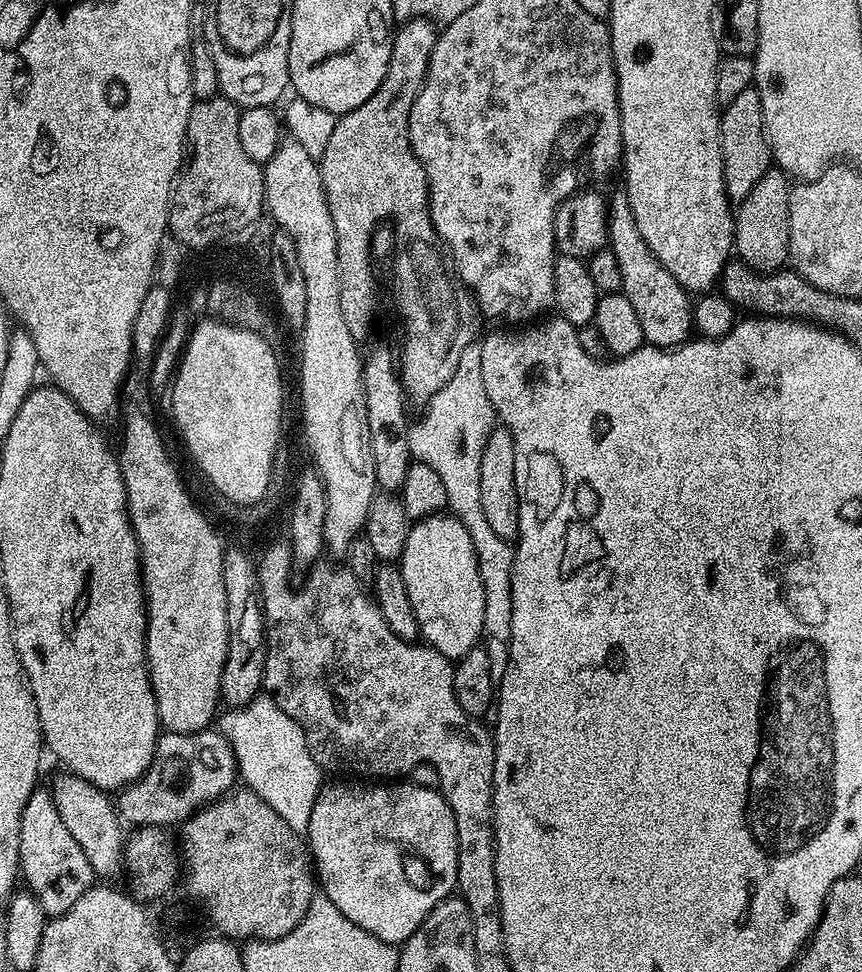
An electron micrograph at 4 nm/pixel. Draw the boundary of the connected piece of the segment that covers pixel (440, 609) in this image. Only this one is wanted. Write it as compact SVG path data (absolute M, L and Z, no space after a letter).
M441 514L415 521L406 538L406 550L400 555L398 567L406 582L406 594L410 594L410 606L414 606L414 614L418 618L420 636L428 647L438 650L455 662L481 643L484 636L486 598L482 590L482 578L478 574L474 542L470 542L470 534L457 516Z

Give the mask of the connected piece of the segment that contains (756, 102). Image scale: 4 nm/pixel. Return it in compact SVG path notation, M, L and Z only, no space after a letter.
M755 87L742 90L734 102L723 105L720 114L720 145L724 163L724 189L729 201L739 202L754 190L758 178L773 167L772 151L768 148L768 139L764 133L762 118L762 98Z

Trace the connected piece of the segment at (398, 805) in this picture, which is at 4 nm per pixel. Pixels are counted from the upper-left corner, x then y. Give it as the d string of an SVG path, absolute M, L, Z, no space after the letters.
M356 782L360 784L332 784L321 787L318 798L314 802L314 814L310 814L310 826L306 833L306 843L310 849L310 855L314 861L314 871L318 877L319 887L322 889L323 895L330 898L330 902L334 902L334 906L338 906L338 910L342 910L342 914L346 914L346 918L350 918L350 922L354 922L358 926L362 926L362 930L366 930L370 934L374 934L374 938L378 938L382 942L393 946L400 946L405 940L408 940L415 931L422 926L427 916L439 906L442 901L447 900L453 895L456 888L456 875L458 874L458 842L456 841L456 831L454 830L454 814L450 810L448 803L444 801L443 795L435 788L423 788L411 782L405 784L396 784L400 782Z

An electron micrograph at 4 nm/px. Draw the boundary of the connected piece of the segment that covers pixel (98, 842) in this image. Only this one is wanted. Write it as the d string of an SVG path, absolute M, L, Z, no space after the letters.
M67 770L61 773L61 776L50 784L50 791L54 806L58 806L58 814L65 823L66 830L70 830L74 842L82 846L93 873L97 877L116 876L119 872L121 875L124 868L126 828L119 812L116 811L113 797L105 789L86 782L86 778L75 776Z

